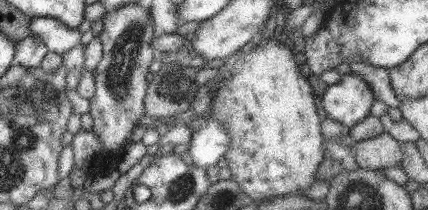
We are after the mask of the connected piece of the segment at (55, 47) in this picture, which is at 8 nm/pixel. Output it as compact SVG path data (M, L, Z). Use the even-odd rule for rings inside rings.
M30 17L28 36L40 40L49 52L60 55L84 39L77 28L69 28L54 18Z

